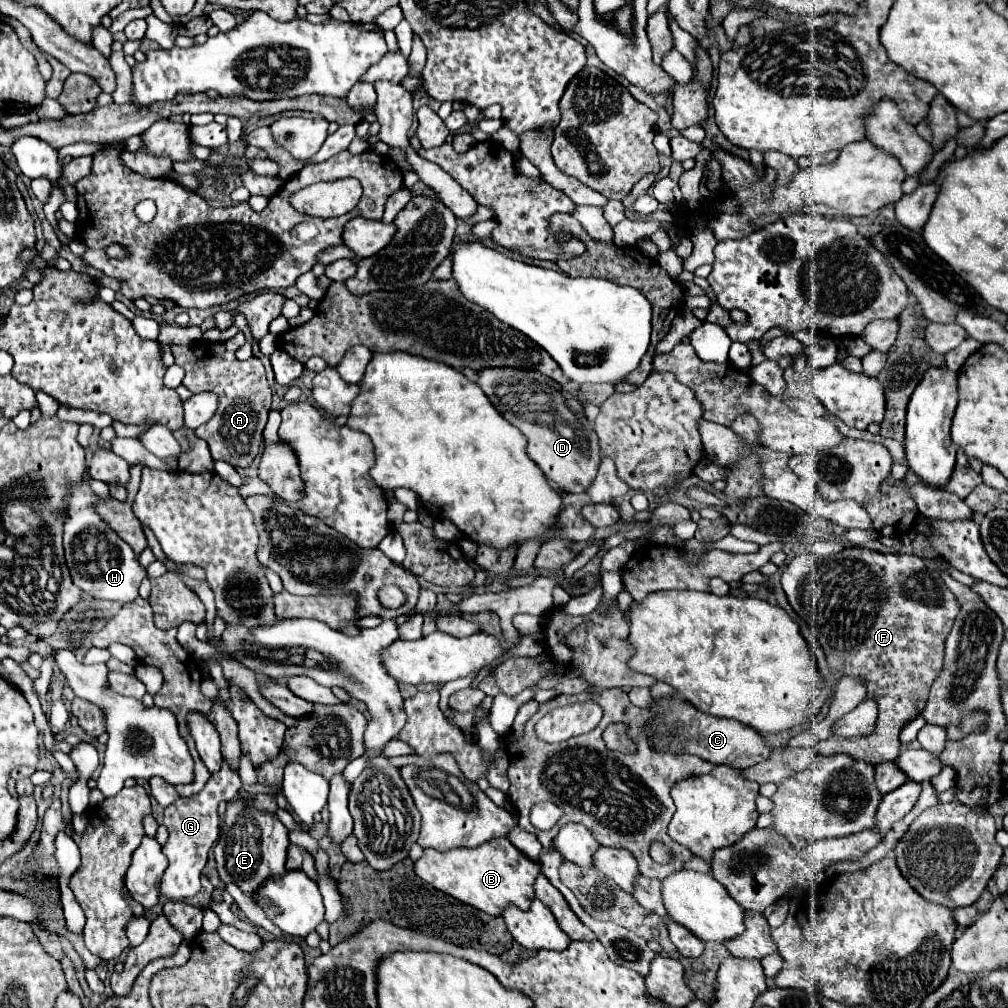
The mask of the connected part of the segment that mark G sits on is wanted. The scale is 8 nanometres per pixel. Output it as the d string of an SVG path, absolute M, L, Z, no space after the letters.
M221 763L221 769L209 777L207 785L199 793L195 793L191 797L181 797L165 809L165 827L169 831L169 839L163 845L163 853L167 855L169 865L159 883L161 895L165 899L185 901L185 899L195 897L201 891L201 871L207 863L207 853L209 853L211 845L219 837L217 805L221 801L231 801L241 785L243 783L239 779L239 773L231 771L231 767L227 767L227 763Z

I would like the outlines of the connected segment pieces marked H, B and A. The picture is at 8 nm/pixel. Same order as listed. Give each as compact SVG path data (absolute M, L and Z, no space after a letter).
M89 473L83 475L83 483L71 491L67 505L67 521L63 531L65 559L71 571L73 583L95 599L135 601L139 597L139 585L147 577L147 569L141 567L133 549L91 509L97 495L87 485Z
M507 837L491 839L475 849L471 847L457 847L451 851L437 851L425 849L423 857L415 861L415 873L431 883L435 889L475 907L487 911L489 915L501 915L505 905L513 903L519 909L527 909L533 893L533 883L541 873L539 863L527 859L521 851L517 851Z
M239 331L233 339L223 343L223 351L219 353L201 353L195 345L171 345L175 363L185 367L183 385L191 393L213 391L219 397L217 415L195 429L195 433L207 441L209 451L215 461L227 461L237 467L247 467L261 453L263 429L267 423L267 415L271 411L271 389L265 377L265 367L259 357L251 357L247 361L239 361L235 351L245 343L243 331Z

